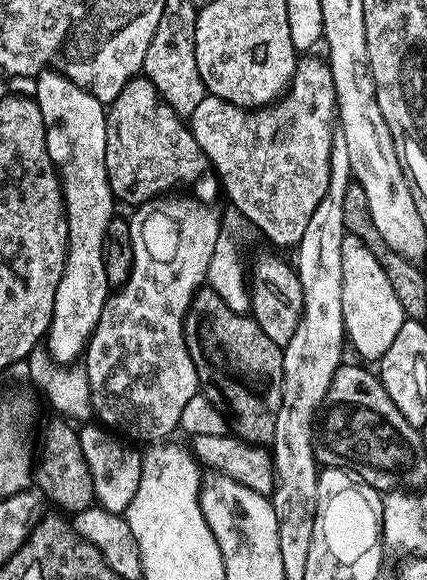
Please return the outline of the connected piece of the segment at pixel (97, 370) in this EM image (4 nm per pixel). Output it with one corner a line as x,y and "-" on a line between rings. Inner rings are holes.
176,196
154,198
152,201
144,202
143,205
135,207
131,211
132,214
128,218
128,227
130,228
130,244
134,248
132,271
123,286
113,289
109,293
106,304
102,308
102,316
98,316
98,324
94,328
92,337
89,338
88,345
82,355
82,365
88,377
88,383
90,384
90,402
92,404
93,415
105,427
119,432
125,439
133,440
132,438
137,438
138,441
144,442
143,444
156,444
161,440
167,439
164,438
167,434
177,433
180,424
179,417
182,416
182,408
198,392
194,360
190,360
190,352
186,348
186,340
184,339
184,317
190,308
192,297
196,295
197,290
205,285
207,269
210,267
210,258
214,253
215,244
222,237
220,218
210,207
203,206
202,203
195,202
192,198
172,197

